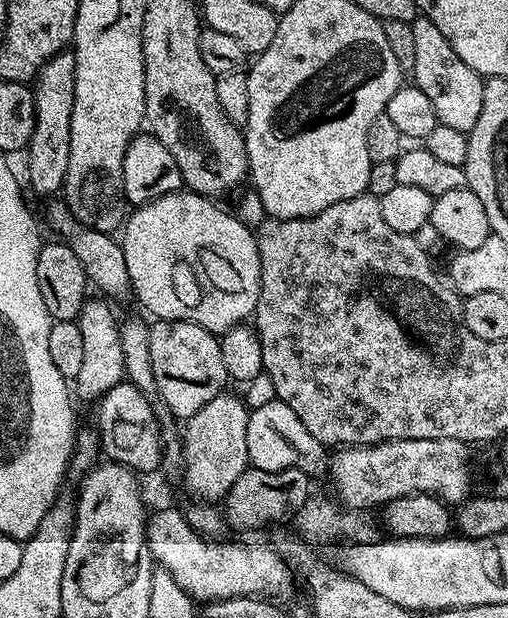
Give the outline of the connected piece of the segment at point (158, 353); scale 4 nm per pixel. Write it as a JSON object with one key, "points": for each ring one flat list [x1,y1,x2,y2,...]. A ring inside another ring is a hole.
{"points":[[156,320,149,327,150,334,150,366,154,366,154,382,156,383,156,396,159,403,165,404,172,415,181,421,188,421,210,398,221,395,225,391,224,383,229,383,230,377,226,364,223,361,221,341,217,333,207,332,189,320]]}

